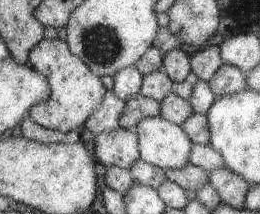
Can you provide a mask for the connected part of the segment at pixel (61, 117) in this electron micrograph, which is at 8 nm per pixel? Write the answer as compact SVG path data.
M44 38L32 49L29 59L30 66L46 76L52 89L48 101L31 107L28 114L34 123L51 130L69 132L75 127L82 127L92 113L102 106L104 95L107 93L100 81L101 77L96 77L84 60L71 51L67 40Z

